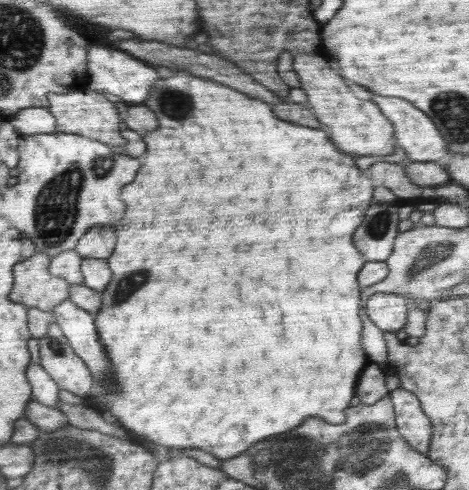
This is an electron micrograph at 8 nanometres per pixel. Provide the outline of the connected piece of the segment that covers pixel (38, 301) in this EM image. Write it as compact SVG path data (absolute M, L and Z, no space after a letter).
M38 253L18 264L18 268L14 268L18 284L14 284L14 292L10 292L10 300L45 312L64 303L72 285L62 277L54 276L49 271L51 265L52 257L48 253Z

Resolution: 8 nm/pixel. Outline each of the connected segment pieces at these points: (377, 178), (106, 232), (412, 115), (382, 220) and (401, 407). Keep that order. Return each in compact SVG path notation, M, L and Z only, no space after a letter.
M380 160L370 168L366 168L363 173L371 179L374 187L384 186L392 190L399 200L416 199L421 197L423 192L423 187L413 184L404 171L404 165L398 163Z
M112 225L93 227L74 250L83 259L98 258L98 260L106 261L116 246L117 237L114 231Z
M368 89L368 94L370 94L370 100L380 106L382 113L384 113L386 118L394 125L394 134L397 144L400 148L405 150L411 162L437 161L448 153L444 138L440 136L440 132L436 130L436 126L432 124L432 120L430 120L422 110L418 110L416 106L412 106L408 100L402 100L402 98L378 96L378 94L370 92L370 89Z
M397 202L371 205L354 232L354 246L365 261L385 261L392 253L401 222Z
M402 388L390 392L395 422L402 438L420 454L426 454L432 440L432 422L422 412L418 398Z

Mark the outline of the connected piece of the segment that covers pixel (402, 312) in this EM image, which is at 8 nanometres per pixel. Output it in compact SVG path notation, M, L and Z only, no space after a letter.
M372 294L366 302L366 311L371 326L382 332L395 332L406 325L410 304L399 294Z

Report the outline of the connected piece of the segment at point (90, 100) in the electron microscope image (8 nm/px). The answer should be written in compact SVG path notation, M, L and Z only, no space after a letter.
M87 87L84 90L66 94L50 94L48 99L49 107L47 109L50 114L54 115L56 132L90 137L90 140L102 141L111 147L126 144L126 139L120 136L118 110L114 108L114 103L109 101L102 93Z

